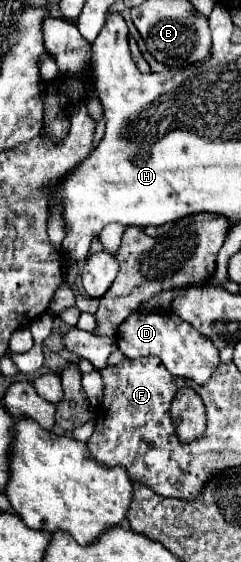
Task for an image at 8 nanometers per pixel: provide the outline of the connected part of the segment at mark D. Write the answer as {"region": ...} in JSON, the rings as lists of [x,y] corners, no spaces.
{"region":[[[136,311],[136,313],[132,313],[118,327],[116,341],[118,341],[118,349],[128,359],[140,359],[140,357],[148,357],[148,355],[160,357],[172,375],[194,379],[198,385],[204,385],[220,363],[218,349],[212,345],[212,341],[202,337],[192,325],[188,325],[186,321],[182,321],[180,317],[176,317],[170,311],[160,311],[160,313]]]}

